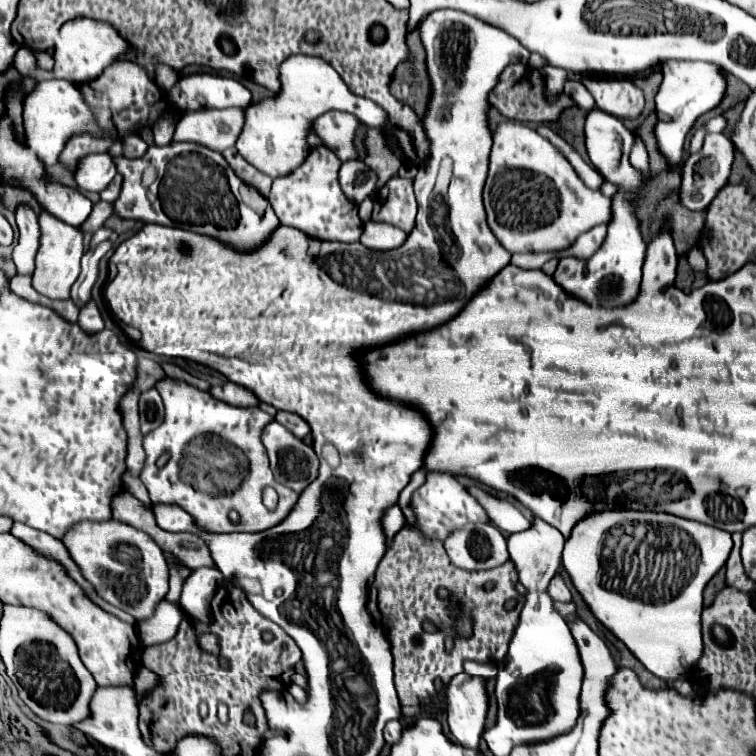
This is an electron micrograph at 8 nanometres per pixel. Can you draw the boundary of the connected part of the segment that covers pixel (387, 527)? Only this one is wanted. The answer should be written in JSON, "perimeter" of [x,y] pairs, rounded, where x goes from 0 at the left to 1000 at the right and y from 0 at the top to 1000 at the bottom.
{"perimeter":[[[526,667],[516,669],[508,677],[508,683],[505,683],[505,701],[511,704],[511,722],[516,722],[516,717],[534,698],[534,693],[537,693],[537,685],[534,685],[534,680],[532,680],[532,675],[529,675]]]}

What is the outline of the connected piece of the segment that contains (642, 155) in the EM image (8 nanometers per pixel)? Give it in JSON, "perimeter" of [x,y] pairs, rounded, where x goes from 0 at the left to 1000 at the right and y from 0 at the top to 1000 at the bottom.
{"perimeter":[[[844,185],[844,188],[841,188],[841,193],[836,196],[833,212],[836,212],[836,217],[839,217],[841,222],[847,222],[847,226],[852,230],[857,230],[857,228],[860,228],[857,201],[854,201],[854,196],[852,196],[849,185]]]}

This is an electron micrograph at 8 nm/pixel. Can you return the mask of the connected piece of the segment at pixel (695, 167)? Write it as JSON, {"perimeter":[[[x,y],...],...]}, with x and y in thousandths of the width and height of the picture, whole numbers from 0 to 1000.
{"perimeter":[[[937,177],[931,183],[931,196],[929,201],[918,204],[907,214],[907,228],[902,233],[902,246],[899,246],[899,270],[907,275],[934,275],[939,265],[947,259],[950,249],[955,249],[966,233],[971,212],[971,190],[958,180],[958,177]]]}

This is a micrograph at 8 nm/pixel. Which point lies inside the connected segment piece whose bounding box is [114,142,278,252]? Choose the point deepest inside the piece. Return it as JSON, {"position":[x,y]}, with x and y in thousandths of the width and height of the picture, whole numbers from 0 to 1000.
{"position":[214,247]}

